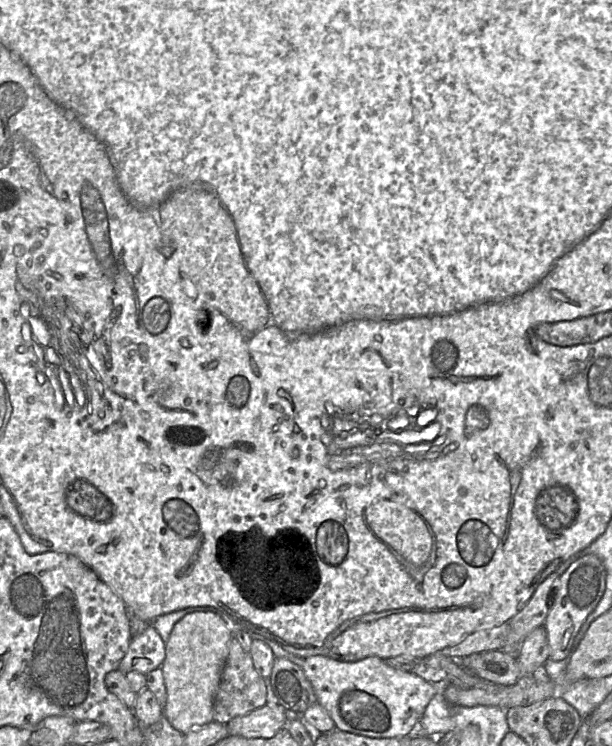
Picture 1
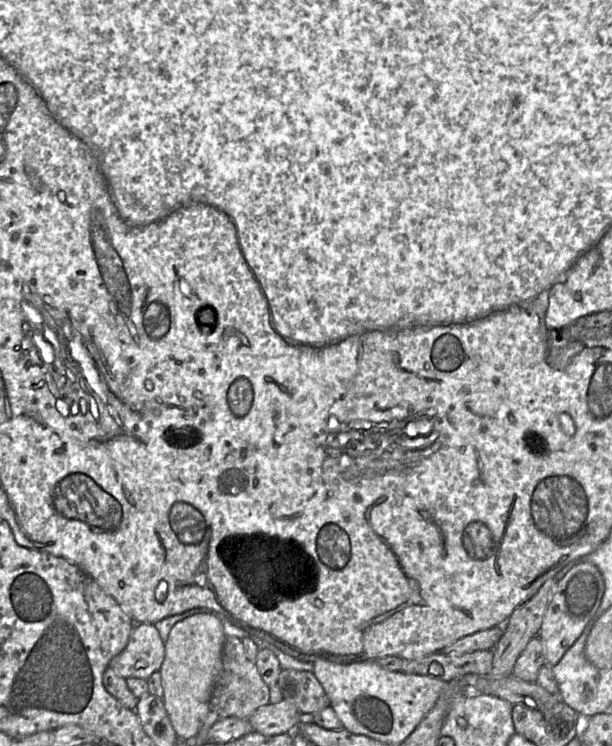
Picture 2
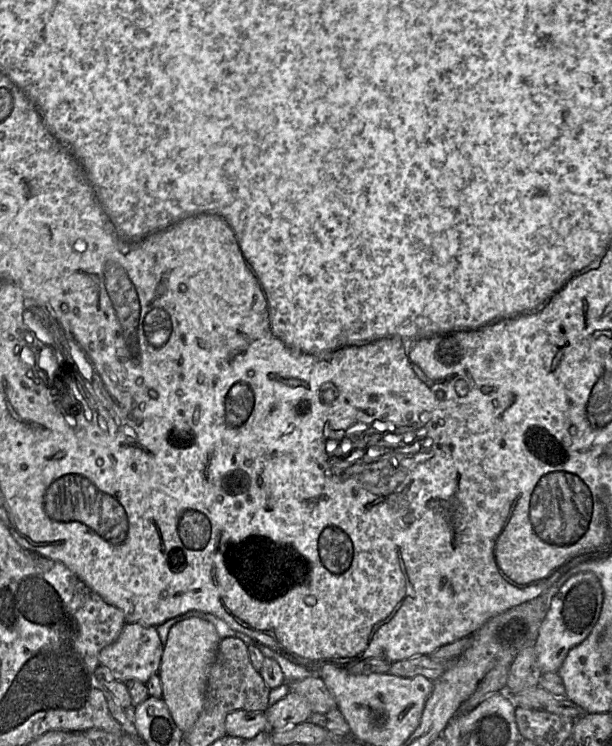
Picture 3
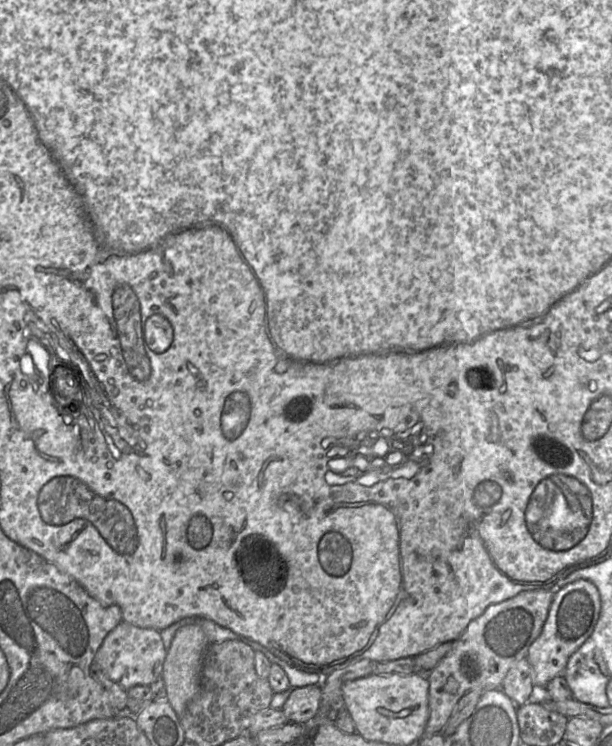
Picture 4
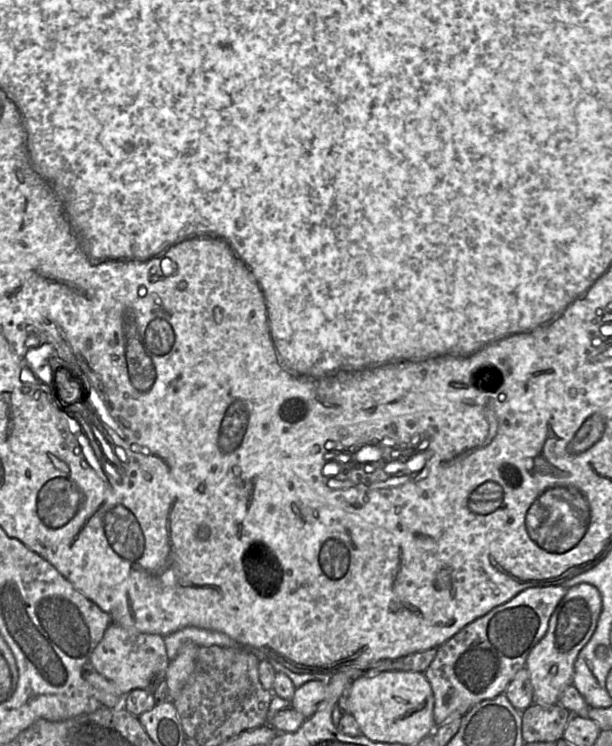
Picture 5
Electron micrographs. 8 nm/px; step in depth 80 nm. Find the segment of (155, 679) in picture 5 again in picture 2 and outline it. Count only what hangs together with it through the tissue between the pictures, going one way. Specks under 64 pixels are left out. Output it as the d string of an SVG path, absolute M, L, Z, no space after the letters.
M137 623L134 624L126 647L110 661L109 667L124 679L136 677L147 680L152 673L160 670L164 658L165 642L161 640L154 624Z

